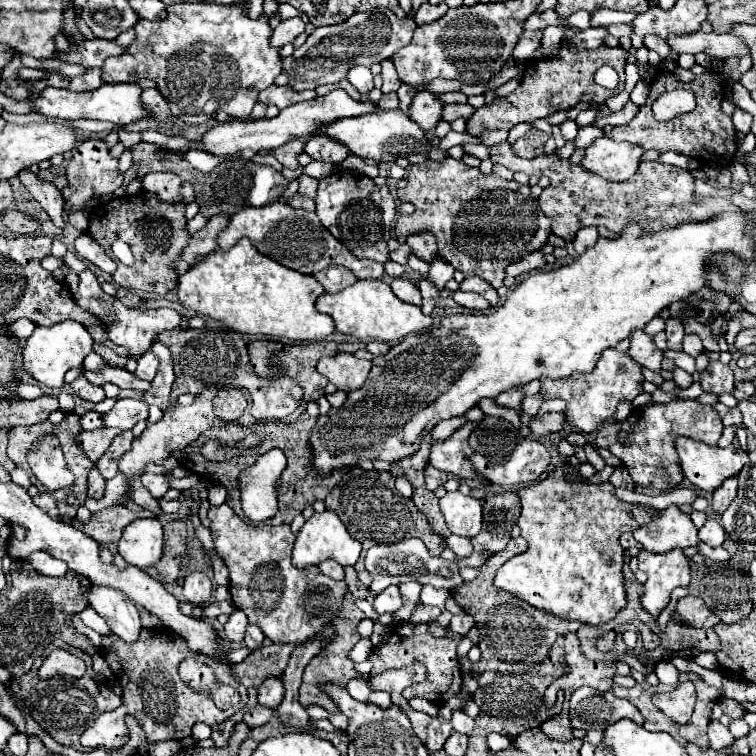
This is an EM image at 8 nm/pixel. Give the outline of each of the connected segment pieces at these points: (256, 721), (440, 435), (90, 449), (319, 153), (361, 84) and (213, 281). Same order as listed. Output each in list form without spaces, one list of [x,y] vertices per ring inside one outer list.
[[[256,705],[256,707],[252,707],[252,709],[248,709],[248,711],[244,713],[244,721],[248,723],[250,729],[252,729],[252,727],[260,727],[260,725],[266,725],[266,723],[270,721],[272,713],[274,713],[274,709]]]
[[[454,417],[436,424],[432,431],[432,441],[447,439],[456,429],[467,423],[466,418]]]
[[[108,427],[94,429],[94,431],[82,431],[78,435],[78,443],[92,461],[98,461],[106,453],[106,449],[110,447],[110,443],[116,435],[118,433],[114,429],[108,429]]]
[[[314,135],[314,137],[310,137],[306,141],[304,151],[310,157],[314,157],[316,161],[326,161],[326,163],[342,163],[344,159],[348,159],[352,155],[348,151],[348,147],[344,147],[344,143],[334,143],[326,135]]]
[[[352,67],[352,71],[348,71],[348,77],[346,77],[360,93],[368,93],[370,89],[374,89],[374,77],[372,77],[372,71],[370,67]]]
[[[240,239],[226,251],[212,251],[200,257],[190,271],[178,277],[178,299],[192,315],[212,317],[228,329],[248,335],[262,335],[272,341],[322,341],[334,331],[332,317],[316,311],[314,303],[324,293],[312,277],[292,271],[256,251],[250,239]]]

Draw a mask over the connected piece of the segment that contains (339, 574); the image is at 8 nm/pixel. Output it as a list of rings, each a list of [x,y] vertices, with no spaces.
[[[332,559],[320,563],[318,567],[320,567],[322,573],[326,573],[326,575],[332,577],[332,579],[342,579],[342,577],[344,577],[344,569],[340,567],[340,563],[336,563],[336,561],[332,561]]]

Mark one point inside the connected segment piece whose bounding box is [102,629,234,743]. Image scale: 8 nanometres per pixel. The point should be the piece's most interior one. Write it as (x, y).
(164, 705)

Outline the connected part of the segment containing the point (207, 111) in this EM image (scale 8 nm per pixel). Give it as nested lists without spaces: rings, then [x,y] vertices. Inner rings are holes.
[[[178,3],[166,9],[168,17],[162,21],[138,19],[134,25],[136,37],[124,55],[104,63],[104,83],[152,79],[168,101],[172,115],[184,125],[208,123],[220,111],[234,119],[248,119],[258,93],[268,89],[282,73],[278,49],[270,45],[268,15],[250,19],[244,3]]]

